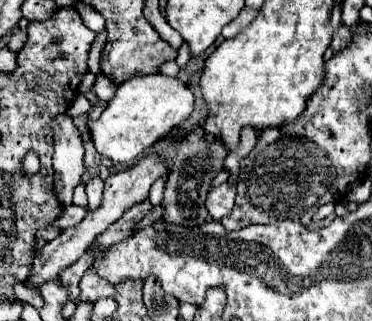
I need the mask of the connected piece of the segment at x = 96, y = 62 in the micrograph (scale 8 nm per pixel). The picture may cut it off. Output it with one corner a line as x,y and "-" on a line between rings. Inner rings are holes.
98,32
98,36
92,42
90,54
88,54
88,68
92,74
100,72
100,56
102,56
102,48
104,48
104,40
106,40
106,32

